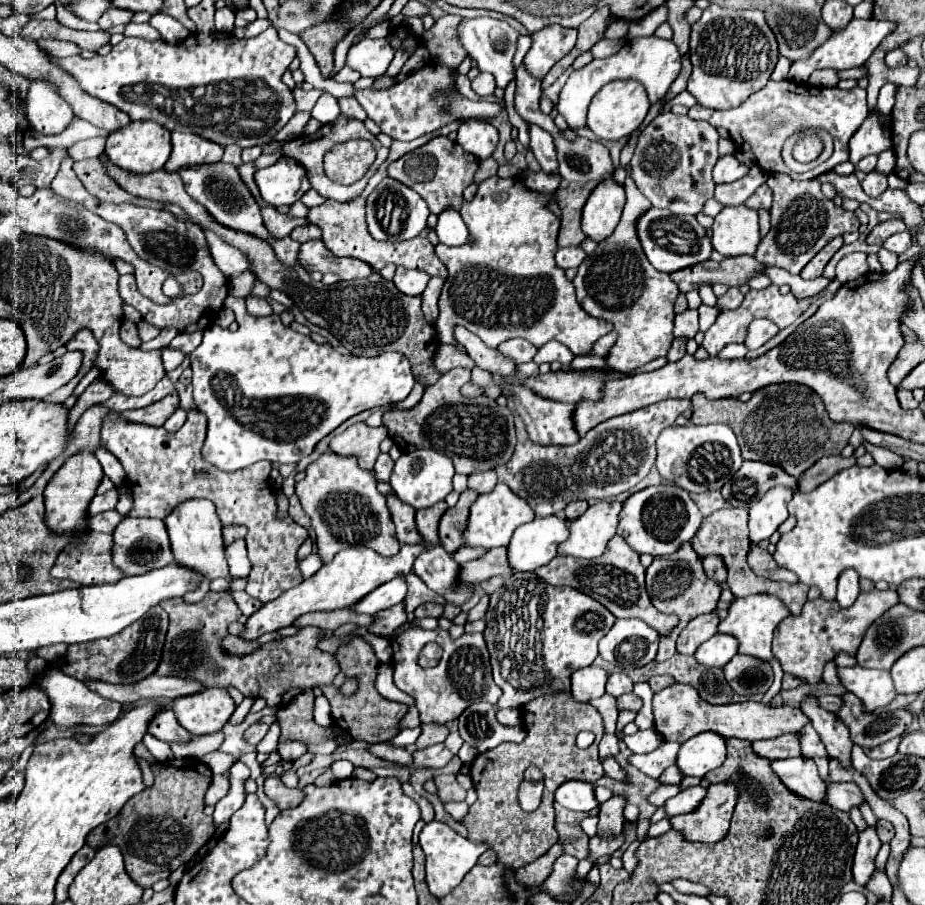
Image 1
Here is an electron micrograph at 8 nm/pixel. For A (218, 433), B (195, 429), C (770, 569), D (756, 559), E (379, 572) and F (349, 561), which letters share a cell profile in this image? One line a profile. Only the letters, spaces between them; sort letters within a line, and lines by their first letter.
A
B
C D
E F

